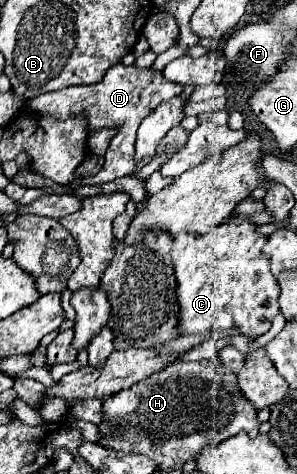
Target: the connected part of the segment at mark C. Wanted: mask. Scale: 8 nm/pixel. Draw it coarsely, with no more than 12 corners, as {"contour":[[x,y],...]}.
{"contour":[[247,216],[171,248],[179,334],[279,314],[279,288]]}

